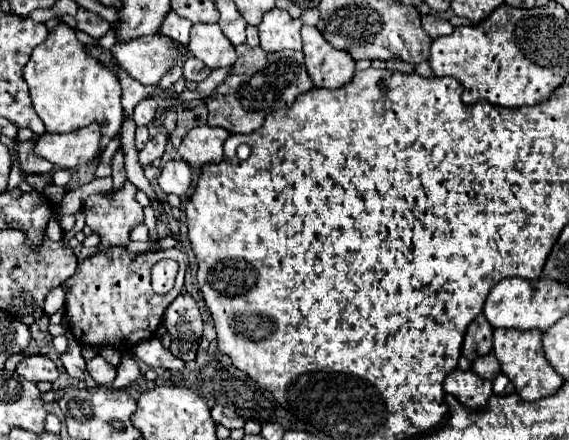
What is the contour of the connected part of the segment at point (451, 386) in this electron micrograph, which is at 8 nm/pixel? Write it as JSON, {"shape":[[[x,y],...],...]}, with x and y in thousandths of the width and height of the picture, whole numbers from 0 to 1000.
{"shape":[[[794,843],[780,866],[780,889],[798,898],[815,925],[844,930],[854,925],[858,907],[865,902],[865,870],[840,861],[830,843]]]}

